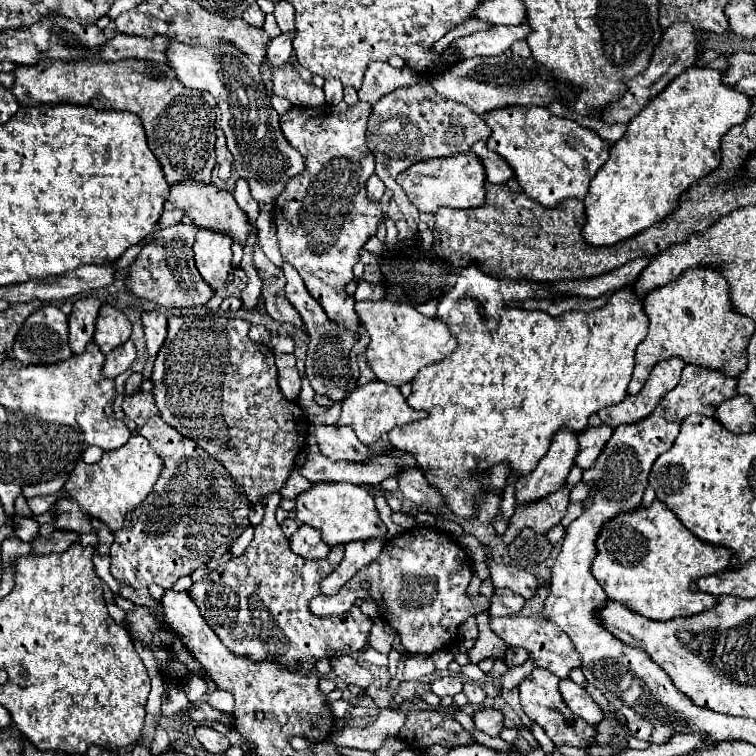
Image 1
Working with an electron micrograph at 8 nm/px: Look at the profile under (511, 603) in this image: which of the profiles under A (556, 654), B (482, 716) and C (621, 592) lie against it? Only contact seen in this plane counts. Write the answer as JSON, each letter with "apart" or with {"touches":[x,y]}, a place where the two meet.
{"A":{"touches":[501,616]},"B":"apart","C":"apart"}

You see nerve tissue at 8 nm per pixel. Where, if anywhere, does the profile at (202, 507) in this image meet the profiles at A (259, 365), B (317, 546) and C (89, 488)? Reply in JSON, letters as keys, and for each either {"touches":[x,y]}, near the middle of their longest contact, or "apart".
{"A":{"touches":[200,448]},"B":"apart","C":{"touches":[153,450]}}

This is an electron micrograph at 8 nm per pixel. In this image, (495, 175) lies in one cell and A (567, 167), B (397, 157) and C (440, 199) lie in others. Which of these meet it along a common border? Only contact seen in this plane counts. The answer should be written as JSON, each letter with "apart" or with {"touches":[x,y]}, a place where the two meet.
{"A":{"touches":[500,157]},"B":{"touches":[475,142]},"C":{"touches":[481,163]}}

